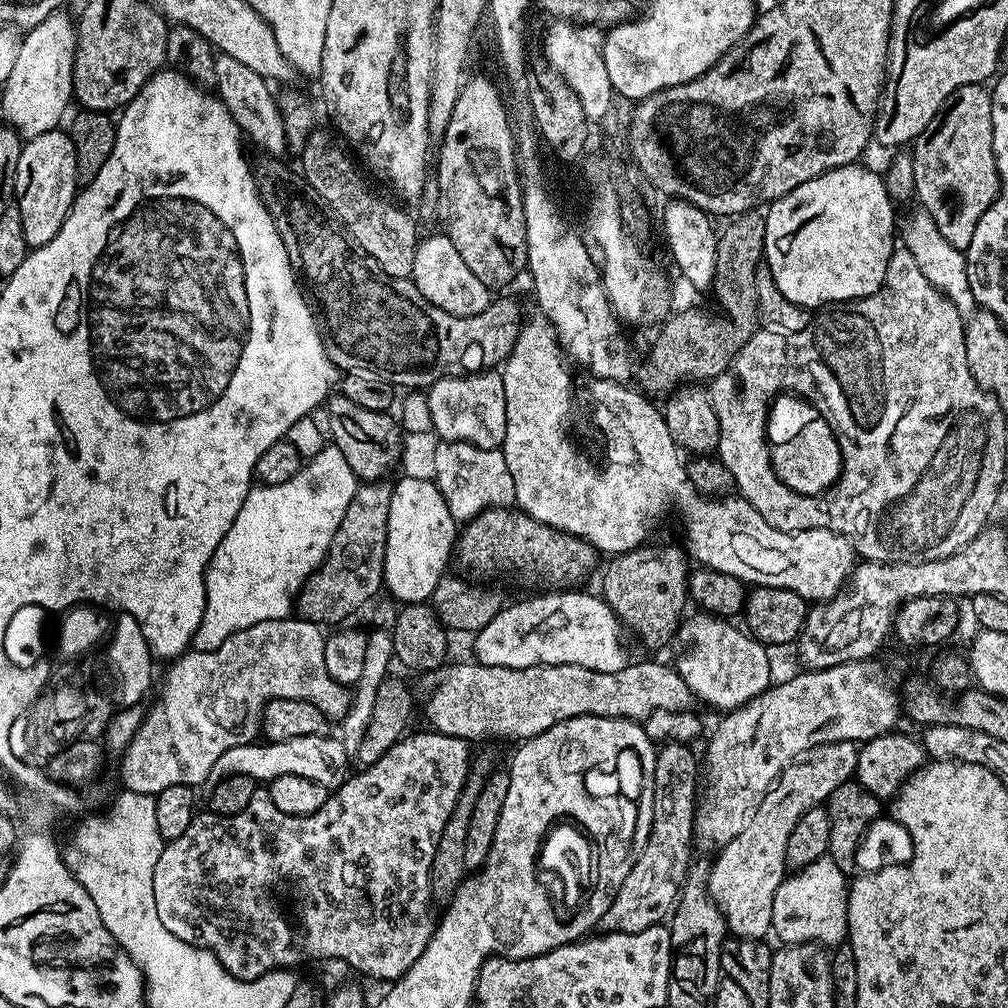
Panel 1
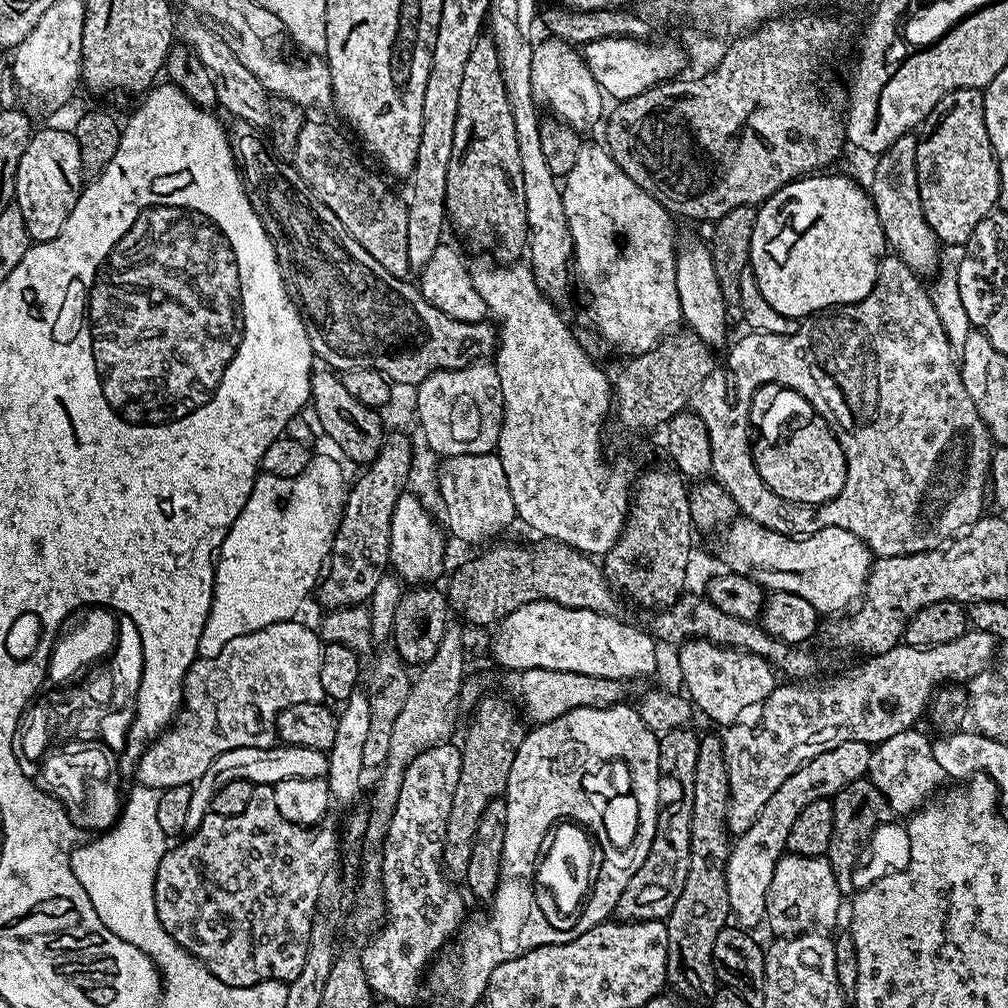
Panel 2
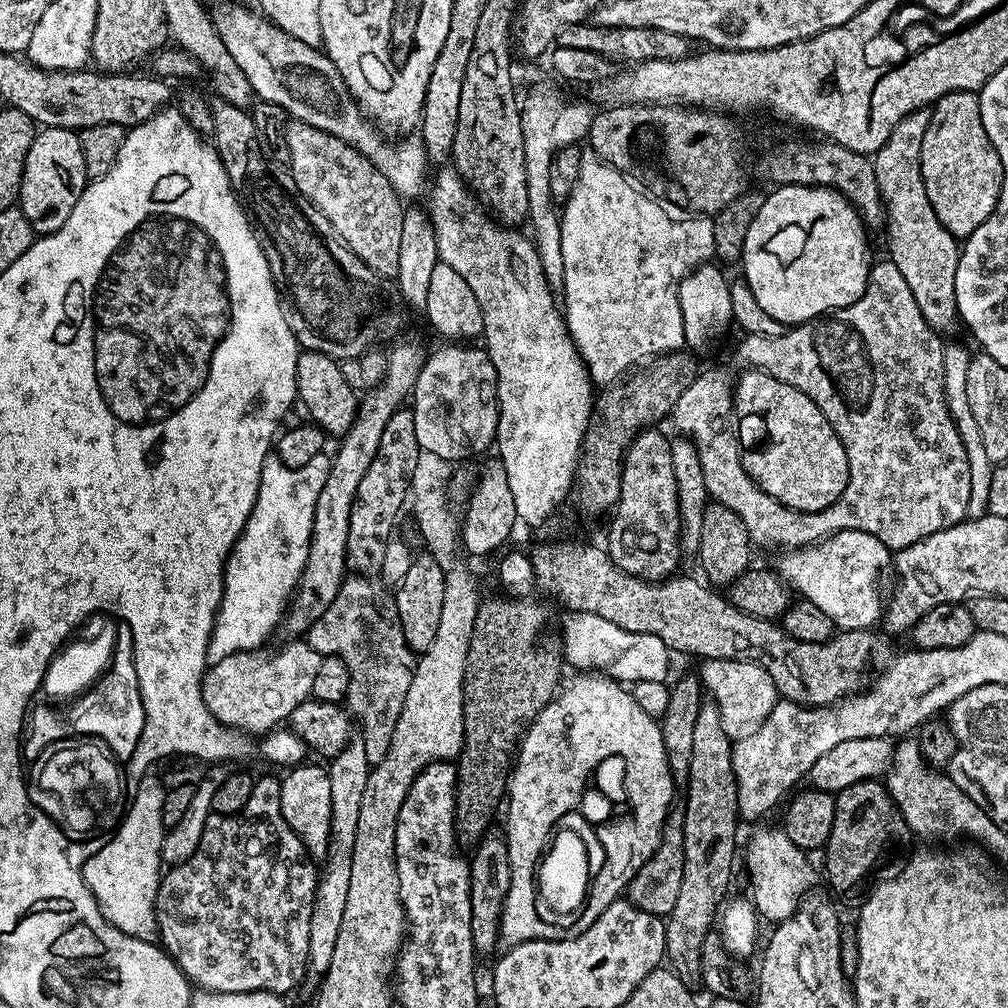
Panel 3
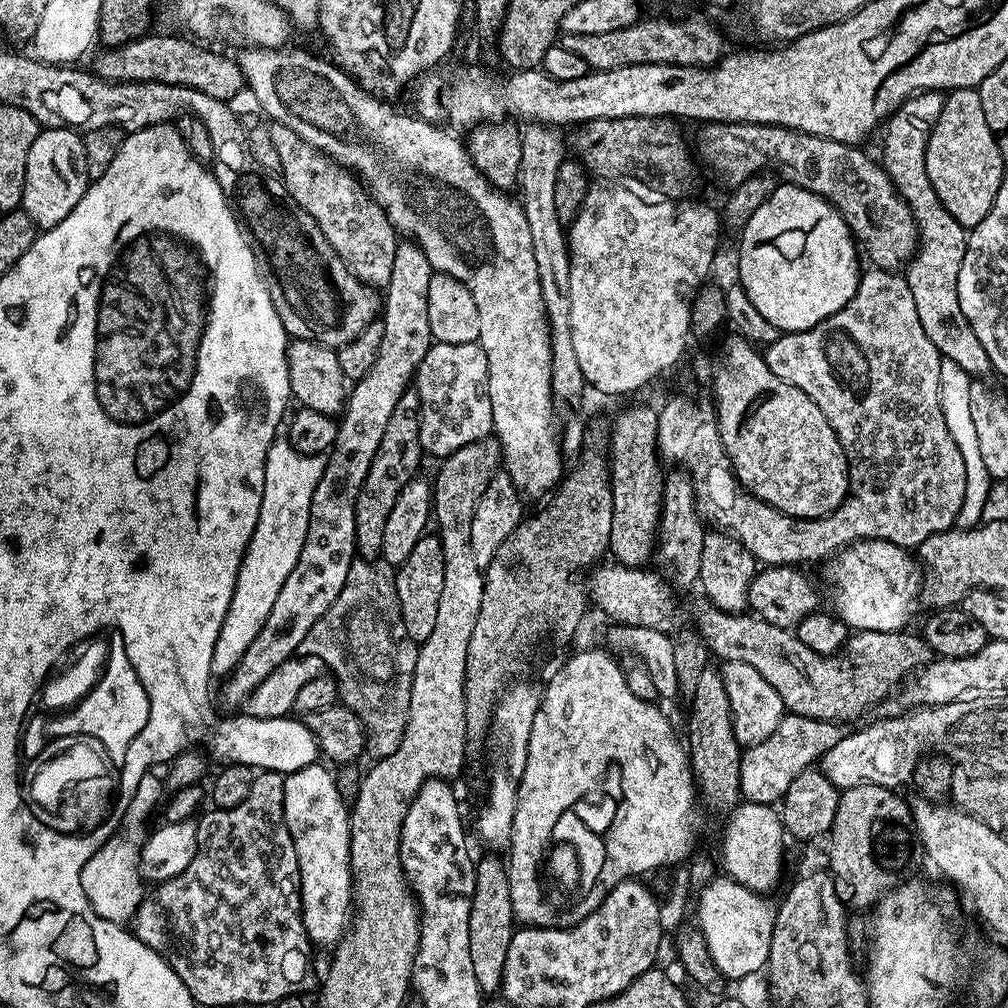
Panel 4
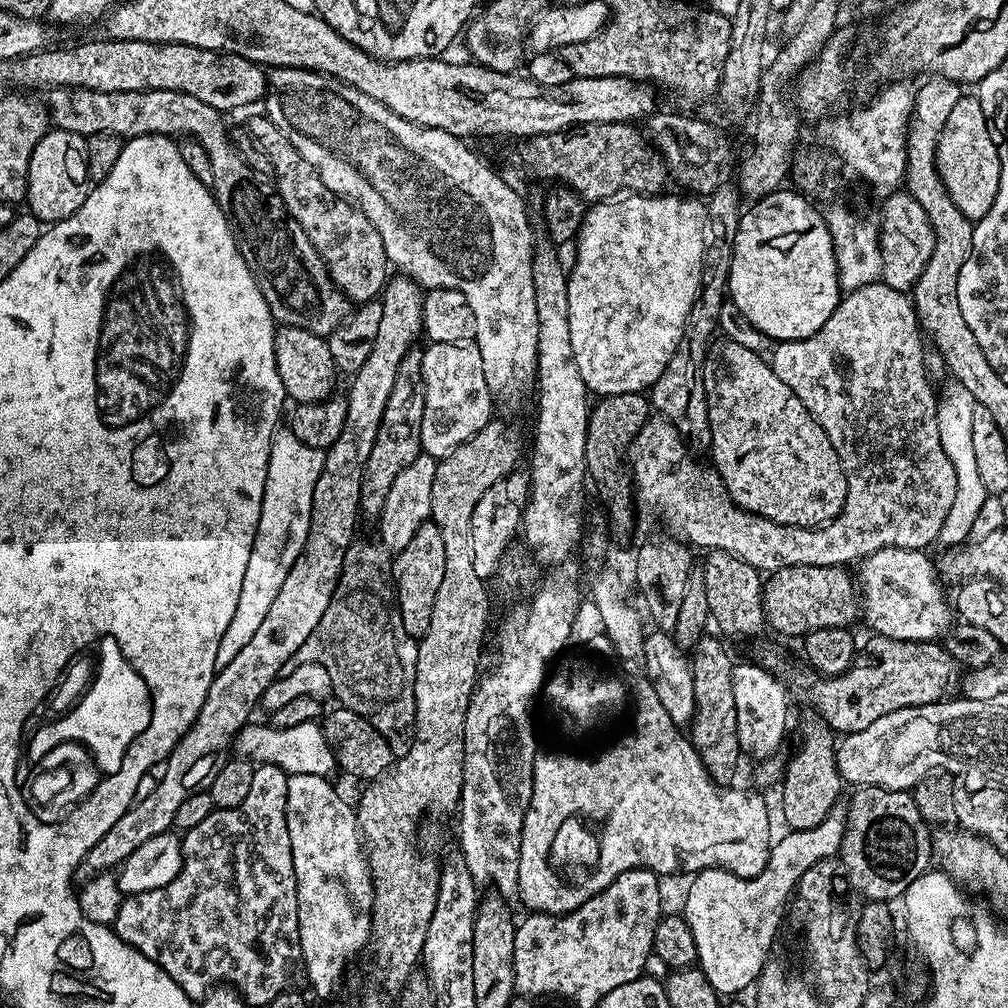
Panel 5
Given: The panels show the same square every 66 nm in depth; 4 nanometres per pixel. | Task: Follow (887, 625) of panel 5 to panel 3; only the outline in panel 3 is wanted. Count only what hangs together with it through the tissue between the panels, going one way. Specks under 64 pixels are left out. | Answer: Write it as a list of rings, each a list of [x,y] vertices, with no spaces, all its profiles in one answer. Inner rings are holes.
[[[844,527],[831,536],[816,541],[807,546],[796,546],[784,550],[780,561],[774,565],[775,571],[789,589],[800,591],[799,595],[805,600],[814,602],[825,612],[837,629],[872,628],[882,616],[882,596],[880,600],[880,575],[890,568],[890,550],[873,533]]]

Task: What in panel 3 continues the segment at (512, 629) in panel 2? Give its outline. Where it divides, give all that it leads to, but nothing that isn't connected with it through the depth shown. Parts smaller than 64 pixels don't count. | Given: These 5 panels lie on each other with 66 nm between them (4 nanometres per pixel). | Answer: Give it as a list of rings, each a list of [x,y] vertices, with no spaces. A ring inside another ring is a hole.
[[[569,611],[567,615],[564,629],[560,632],[560,640],[564,643],[562,656],[567,663],[569,660],[576,670],[595,670],[628,686],[638,683],[639,680],[665,682],[669,679],[670,650],[662,642],[662,638],[654,638],[654,634],[638,634],[622,630],[622,626],[614,626],[614,622],[598,618],[598,614]]]

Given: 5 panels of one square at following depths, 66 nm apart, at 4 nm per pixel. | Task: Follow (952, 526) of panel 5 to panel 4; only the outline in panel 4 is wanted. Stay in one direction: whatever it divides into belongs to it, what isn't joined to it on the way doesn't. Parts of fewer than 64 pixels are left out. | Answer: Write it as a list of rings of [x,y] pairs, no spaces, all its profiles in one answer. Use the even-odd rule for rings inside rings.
[[[941,359],[940,362],[940,409],[946,422],[946,430],[958,446],[958,454],[962,454],[962,463],[966,466],[966,493],[963,495],[962,506],[956,515],[955,525],[959,529],[977,527],[983,521],[982,509],[992,485],[992,479],[986,465],[982,462],[982,454],[978,447],[978,437],[974,430],[974,417],[970,411],[970,386],[974,382],[968,372],[958,366],[958,362]]]

